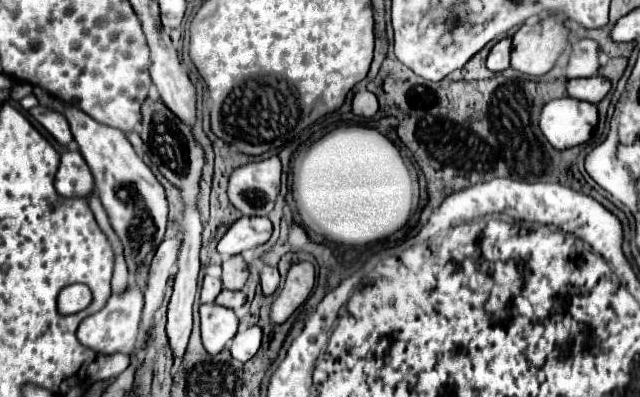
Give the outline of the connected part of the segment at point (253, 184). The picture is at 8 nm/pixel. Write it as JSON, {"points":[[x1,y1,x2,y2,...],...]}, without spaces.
{"points":[[278,156,236,168,228,180,228,200,244,216,266,216,280,190]]}

